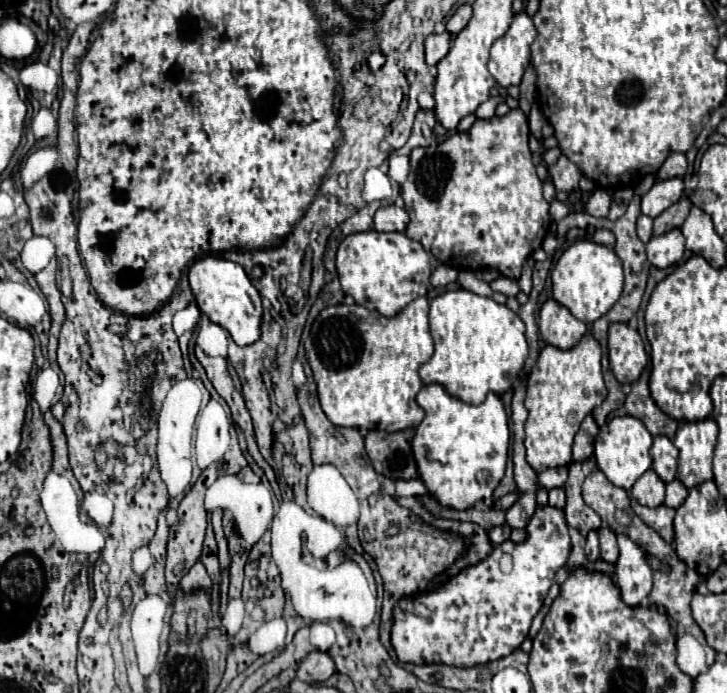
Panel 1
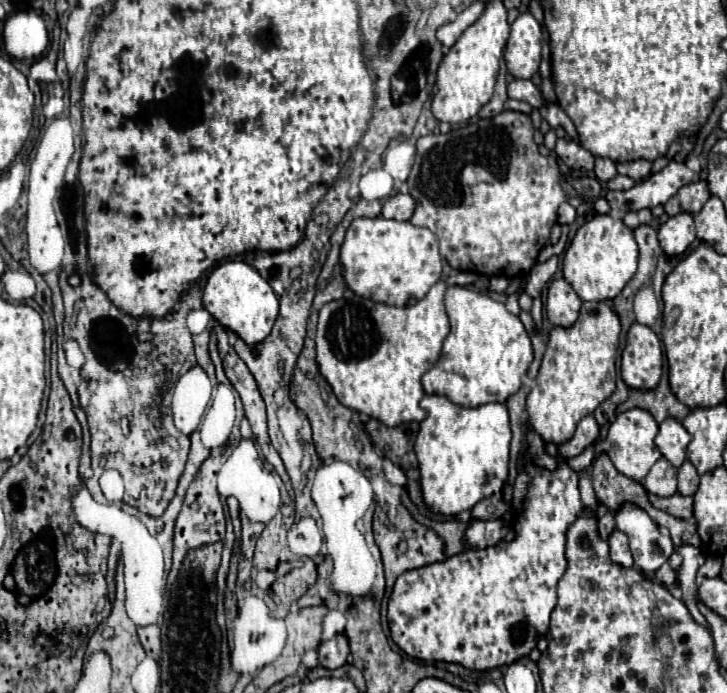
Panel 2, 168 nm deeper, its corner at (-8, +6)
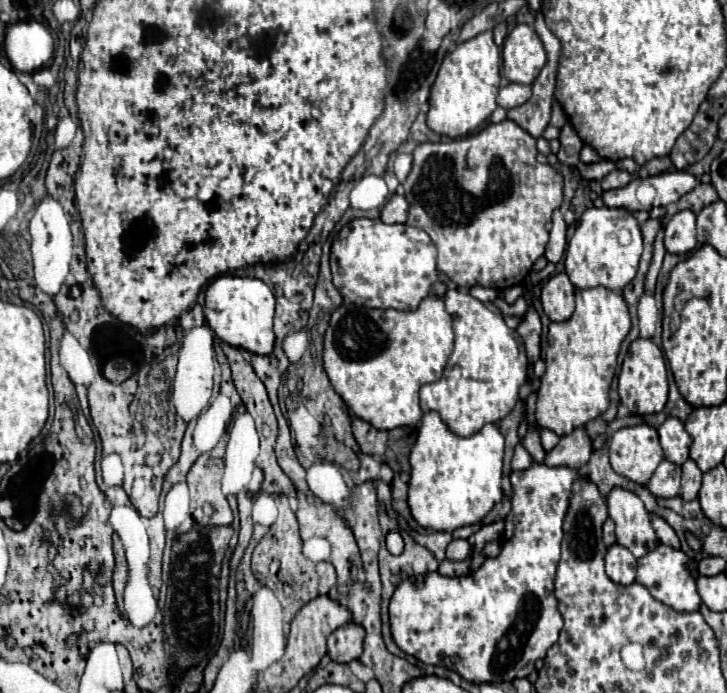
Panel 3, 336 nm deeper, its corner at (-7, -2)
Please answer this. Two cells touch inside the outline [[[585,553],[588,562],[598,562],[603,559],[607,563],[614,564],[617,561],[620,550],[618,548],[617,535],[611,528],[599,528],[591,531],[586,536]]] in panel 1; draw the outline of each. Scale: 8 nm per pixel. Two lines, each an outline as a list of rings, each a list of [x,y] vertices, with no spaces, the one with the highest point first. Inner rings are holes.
[[[599,528],[596,531],[600,542],[600,556],[607,563],[614,564],[617,561],[620,550],[618,548],[617,535],[611,528]]]
[[[591,531],[591,533],[589,533],[589,535],[586,536],[586,543],[585,543],[585,553],[587,558],[588,558],[588,562],[598,562],[601,559],[600,556],[600,542],[598,540],[598,535],[596,531]]]

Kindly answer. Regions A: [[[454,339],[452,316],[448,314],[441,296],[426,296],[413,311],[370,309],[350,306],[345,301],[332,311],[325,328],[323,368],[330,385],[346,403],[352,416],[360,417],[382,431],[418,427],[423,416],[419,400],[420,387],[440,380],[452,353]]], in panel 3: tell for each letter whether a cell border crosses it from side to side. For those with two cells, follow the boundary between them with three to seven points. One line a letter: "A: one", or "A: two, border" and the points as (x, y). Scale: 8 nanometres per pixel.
A: one

